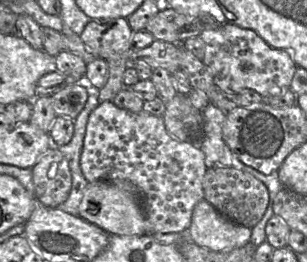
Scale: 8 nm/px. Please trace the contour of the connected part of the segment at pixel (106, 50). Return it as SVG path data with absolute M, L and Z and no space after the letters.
M115 18L109 21L91 19L79 36L91 53L104 59L108 64L108 80L98 90L100 102L112 101L115 95L125 87L123 76L129 67L133 32L127 18Z

